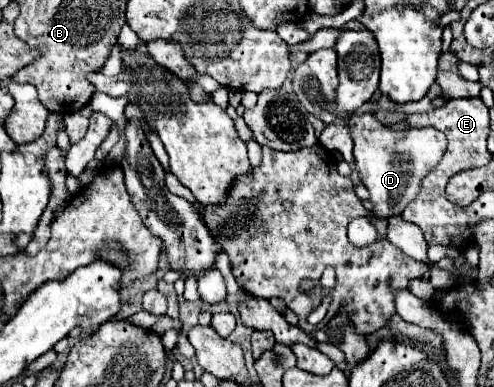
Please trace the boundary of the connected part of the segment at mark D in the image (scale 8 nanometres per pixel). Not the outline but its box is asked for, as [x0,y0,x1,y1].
[347,113,447,219]

